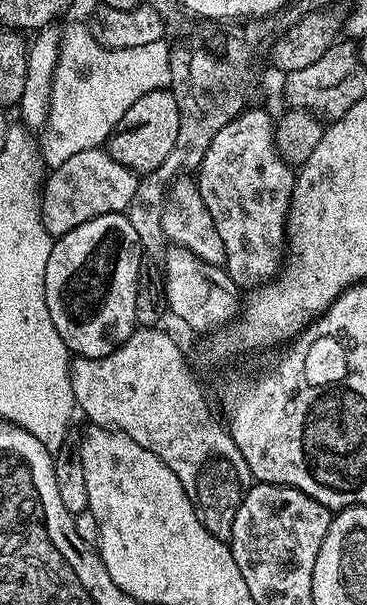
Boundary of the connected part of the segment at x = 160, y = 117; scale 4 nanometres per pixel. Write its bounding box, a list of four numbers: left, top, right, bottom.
[107,89,179,176]

